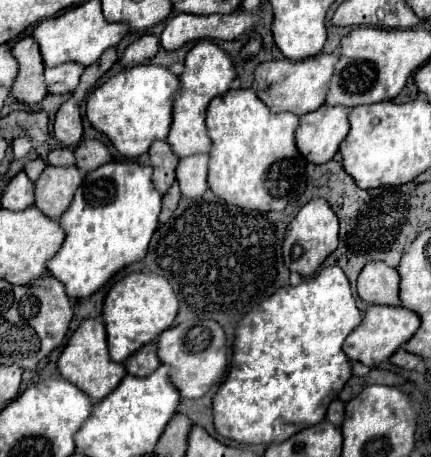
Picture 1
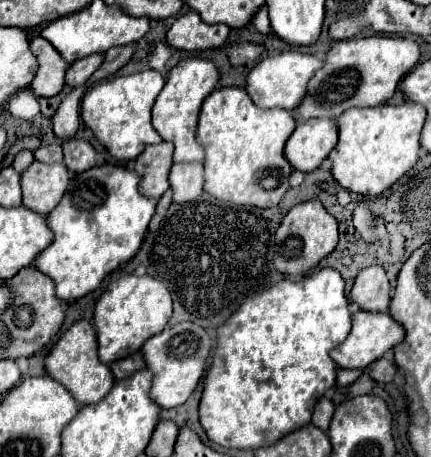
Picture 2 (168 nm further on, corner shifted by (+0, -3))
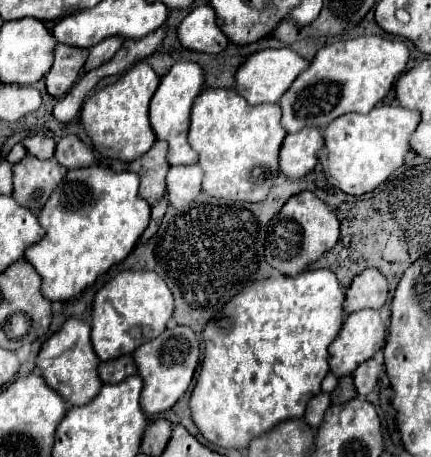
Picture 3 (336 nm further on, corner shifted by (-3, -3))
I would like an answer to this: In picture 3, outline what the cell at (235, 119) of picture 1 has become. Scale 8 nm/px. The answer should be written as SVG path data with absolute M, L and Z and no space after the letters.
M203 89L191 107L189 145L199 153L199 165L205 173L203 191L211 197L231 201L261 201L267 197L273 179L279 175L279 149L285 139L281 127L281 107L277 103L249 105L235 89Z

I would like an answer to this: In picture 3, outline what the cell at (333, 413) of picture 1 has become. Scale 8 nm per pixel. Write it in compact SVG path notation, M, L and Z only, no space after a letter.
M327 393L315 395L315 399L311 399L311 403L307 403L307 411L305 411L305 415L303 415L305 423L307 423L311 429L317 431L329 405L331 405L331 401L329 401L329 395L327 395Z

